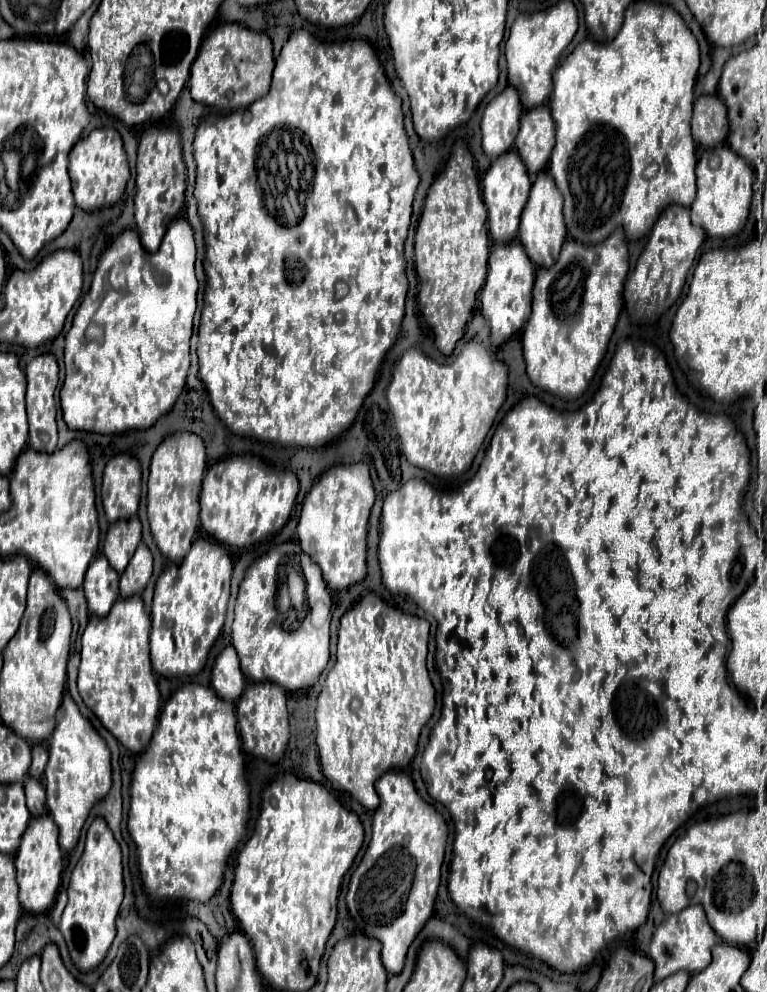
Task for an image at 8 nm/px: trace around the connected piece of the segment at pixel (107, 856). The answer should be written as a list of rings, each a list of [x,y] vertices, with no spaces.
[[[95,817],[91,827],[87,829],[85,851],[71,873],[71,883],[67,887],[69,903],[59,923],[59,929],[73,957],[73,963],[81,971],[95,969],[105,959],[115,939],[115,919],[119,915],[119,909],[125,897],[121,859],[123,859],[121,847],[115,841],[107,821],[103,817]]]

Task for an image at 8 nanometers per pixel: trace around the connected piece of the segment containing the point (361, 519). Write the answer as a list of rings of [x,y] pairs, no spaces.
[[[363,463],[335,465],[311,487],[303,501],[297,539],[301,549],[321,567],[329,589],[347,589],[365,577],[367,521],[375,501],[369,469]]]

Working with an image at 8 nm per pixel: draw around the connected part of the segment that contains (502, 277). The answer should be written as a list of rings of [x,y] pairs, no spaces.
[[[513,239],[513,245],[495,245],[491,247],[489,263],[487,263],[487,279],[479,293],[481,313],[491,325],[491,343],[497,347],[505,343],[511,335],[523,329],[529,309],[531,309],[531,289],[535,281],[535,265],[529,261],[523,245]]]

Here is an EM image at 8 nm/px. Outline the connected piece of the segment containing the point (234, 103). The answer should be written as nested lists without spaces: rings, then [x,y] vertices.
[[[221,23],[205,35],[199,47],[189,79],[191,97],[227,113],[237,111],[267,95],[273,65],[273,49],[267,31],[253,31],[241,23]]]

